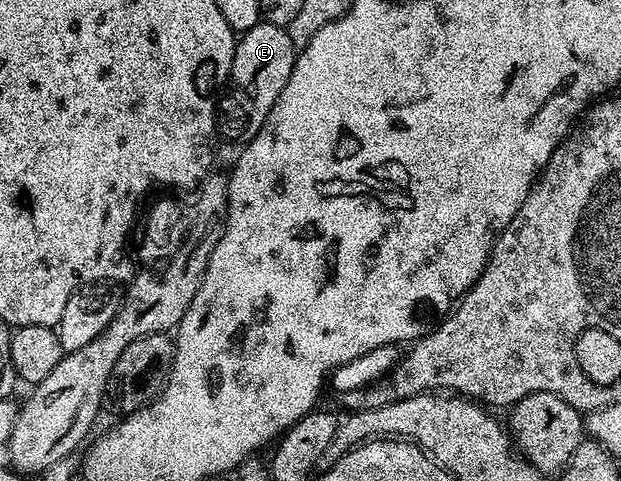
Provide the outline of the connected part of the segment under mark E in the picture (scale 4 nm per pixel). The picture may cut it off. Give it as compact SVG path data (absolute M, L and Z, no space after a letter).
M261 20L256 27L252 27L247 33L241 34L237 38L230 68L230 80L228 88L225 90L227 93L223 97L221 94L216 101L216 129L221 140L223 137L226 141L245 143L258 134L260 127L264 127L264 123L268 119L268 111L272 111L276 99L280 99L280 91L284 91L284 83L288 83L288 79L292 75L295 56L296 47L290 38L289 28L281 25L273 25Z

